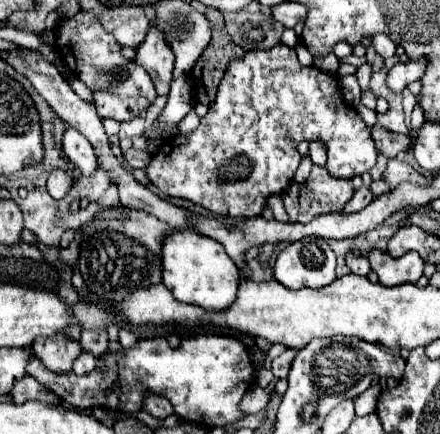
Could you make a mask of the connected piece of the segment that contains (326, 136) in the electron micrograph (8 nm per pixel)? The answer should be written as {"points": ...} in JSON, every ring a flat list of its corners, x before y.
{"points":[[277,44,277,48,271,50,249,50,243,58,231,60,227,66,217,98,209,106,207,116,201,118,199,128,193,134,183,136,183,144,179,146,165,142,161,146,163,152,151,158,147,176,165,196,185,198,219,216,255,218,261,216,267,196,283,192,291,184,301,160,297,152,301,140,317,140,327,148,327,168,335,178,353,178,371,170,377,162,371,130,359,118,355,108,345,104,335,74,327,74,315,66,301,66,295,48,287,48,285,44]]}

